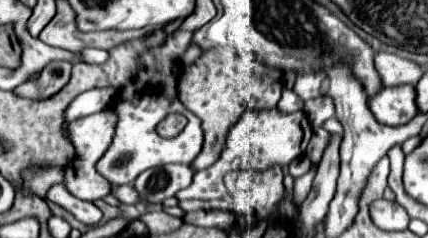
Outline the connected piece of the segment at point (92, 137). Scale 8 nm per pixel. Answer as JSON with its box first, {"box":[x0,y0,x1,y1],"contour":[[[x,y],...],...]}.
{"box":[65,108,117,202],"contour":[[[105,108],[97,114],[75,120],[69,126],[71,140],[73,140],[73,146],[75,146],[75,158],[65,166],[65,186],[73,196],[77,196],[81,200],[94,202],[111,194],[113,184],[109,180],[101,178],[101,174],[97,174],[95,164],[111,144],[115,124],[117,124],[117,114],[111,108]]]}

